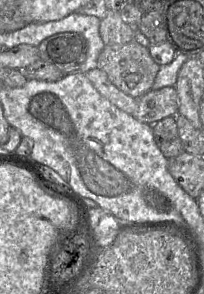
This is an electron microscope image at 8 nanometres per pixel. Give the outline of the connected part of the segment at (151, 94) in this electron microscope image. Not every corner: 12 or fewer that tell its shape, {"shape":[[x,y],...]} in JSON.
{"shape":[[174,86],[138,99],[134,116],[153,125],[178,114]]}

